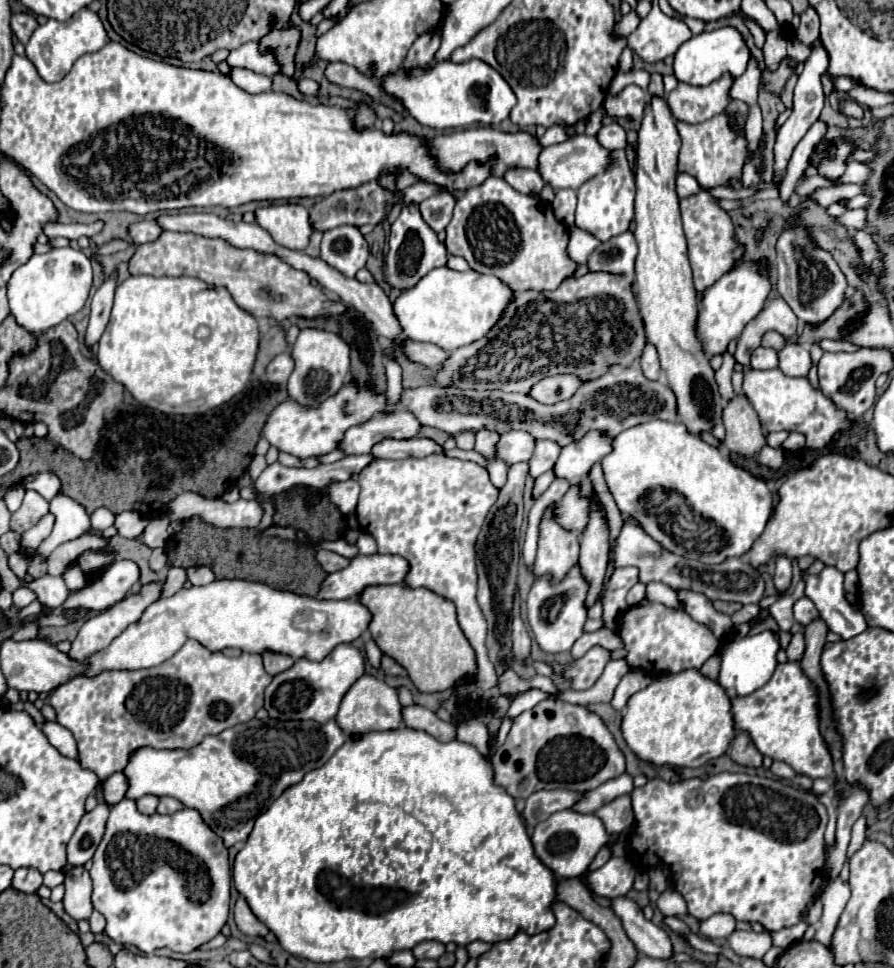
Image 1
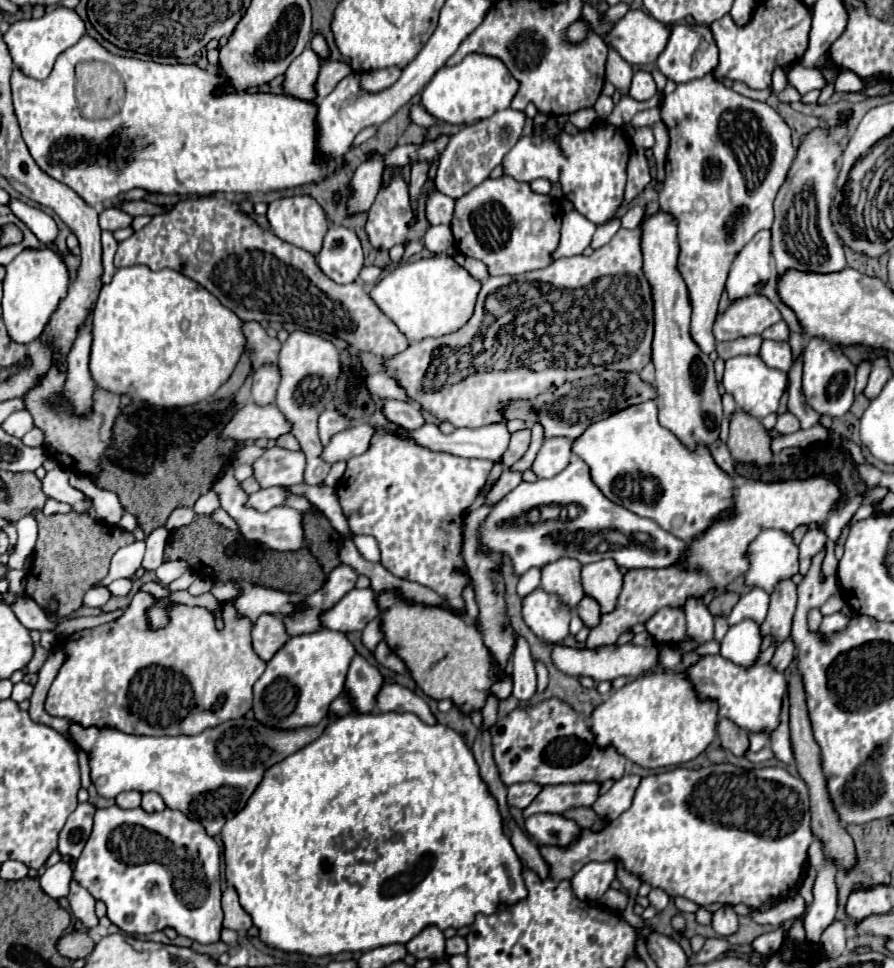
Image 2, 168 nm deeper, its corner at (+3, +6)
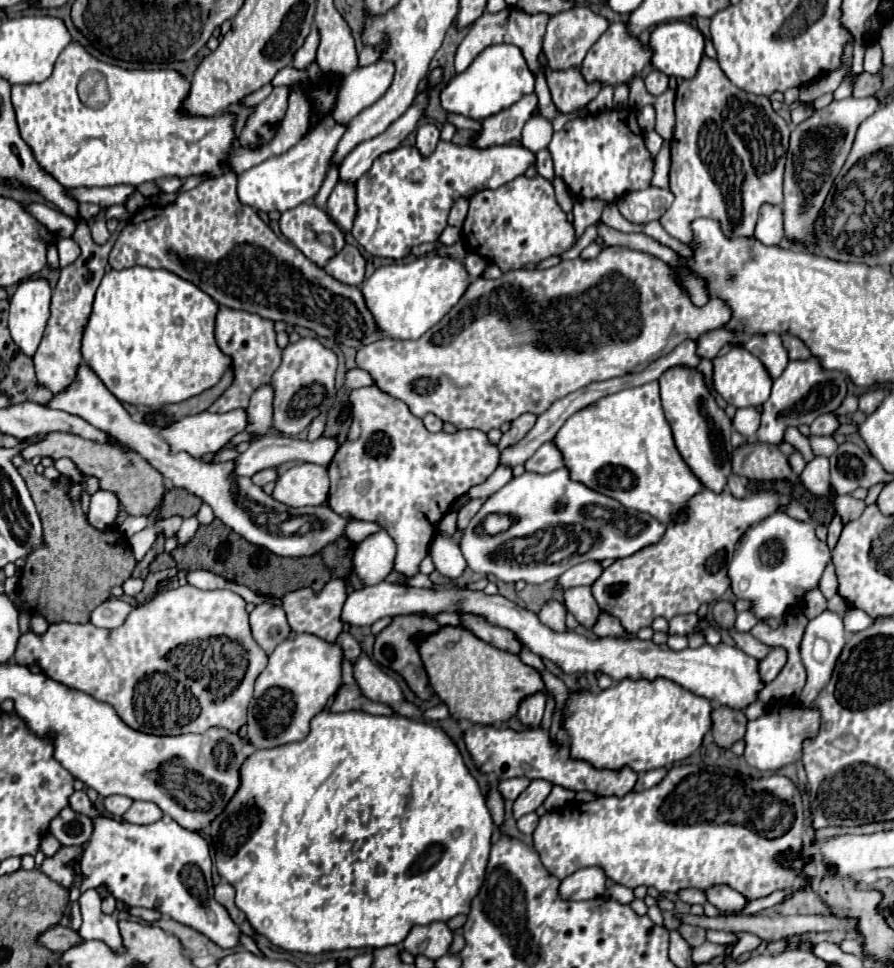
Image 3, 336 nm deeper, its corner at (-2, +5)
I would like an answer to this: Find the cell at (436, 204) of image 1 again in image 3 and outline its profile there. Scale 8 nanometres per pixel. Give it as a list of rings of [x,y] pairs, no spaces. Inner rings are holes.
[[[457,199],[457,203],[453,203],[453,207],[451,207],[447,223],[461,227],[465,221],[465,215],[467,215],[467,207],[469,207],[469,199]]]

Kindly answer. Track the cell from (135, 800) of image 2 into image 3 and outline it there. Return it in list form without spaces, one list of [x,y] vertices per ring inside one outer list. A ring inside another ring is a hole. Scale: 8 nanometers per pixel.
[[[111,795],[111,797],[105,797],[105,809],[113,815],[113,817],[123,817],[125,811],[131,807],[133,799],[129,797],[123,797],[123,795]]]

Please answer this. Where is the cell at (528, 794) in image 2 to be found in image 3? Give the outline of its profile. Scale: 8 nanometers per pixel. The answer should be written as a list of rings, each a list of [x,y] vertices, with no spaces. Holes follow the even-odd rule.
[[[513,777],[513,779],[505,779],[499,783],[499,791],[505,799],[517,799],[517,795],[521,795],[521,791],[525,791],[525,787],[529,787],[529,779],[525,777]]]

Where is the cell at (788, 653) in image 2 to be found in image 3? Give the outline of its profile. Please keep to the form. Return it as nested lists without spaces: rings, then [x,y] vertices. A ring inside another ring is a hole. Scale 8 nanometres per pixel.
[[[783,647],[771,649],[769,655],[759,663],[759,673],[761,673],[763,681],[765,683],[773,681],[779,675],[779,671],[785,667],[785,663],[787,663],[787,651]]]

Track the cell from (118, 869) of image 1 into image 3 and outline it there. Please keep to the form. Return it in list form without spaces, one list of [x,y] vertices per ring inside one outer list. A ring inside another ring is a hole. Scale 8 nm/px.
[[[75,791],[69,807],[87,815],[95,831],[83,849],[81,857],[81,889],[107,887],[107,891],[127,907],[155,909],[199,933],[209,937],[223,949],[239,947],[239,927],[213,895],[211,853],[209,843],[195,831],[183,829],[177,821],[155,821],[151,825],[135,825],[105,817],[87,797],[85,791]]]

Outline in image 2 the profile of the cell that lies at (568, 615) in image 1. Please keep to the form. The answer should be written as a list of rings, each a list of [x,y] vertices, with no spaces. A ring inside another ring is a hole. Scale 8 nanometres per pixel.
[[[536,588],[522,602],[524,622],[532,628],[532,632],[550,644],[562,642],[568,636],[570,610],[558,602],[554,594]]]

